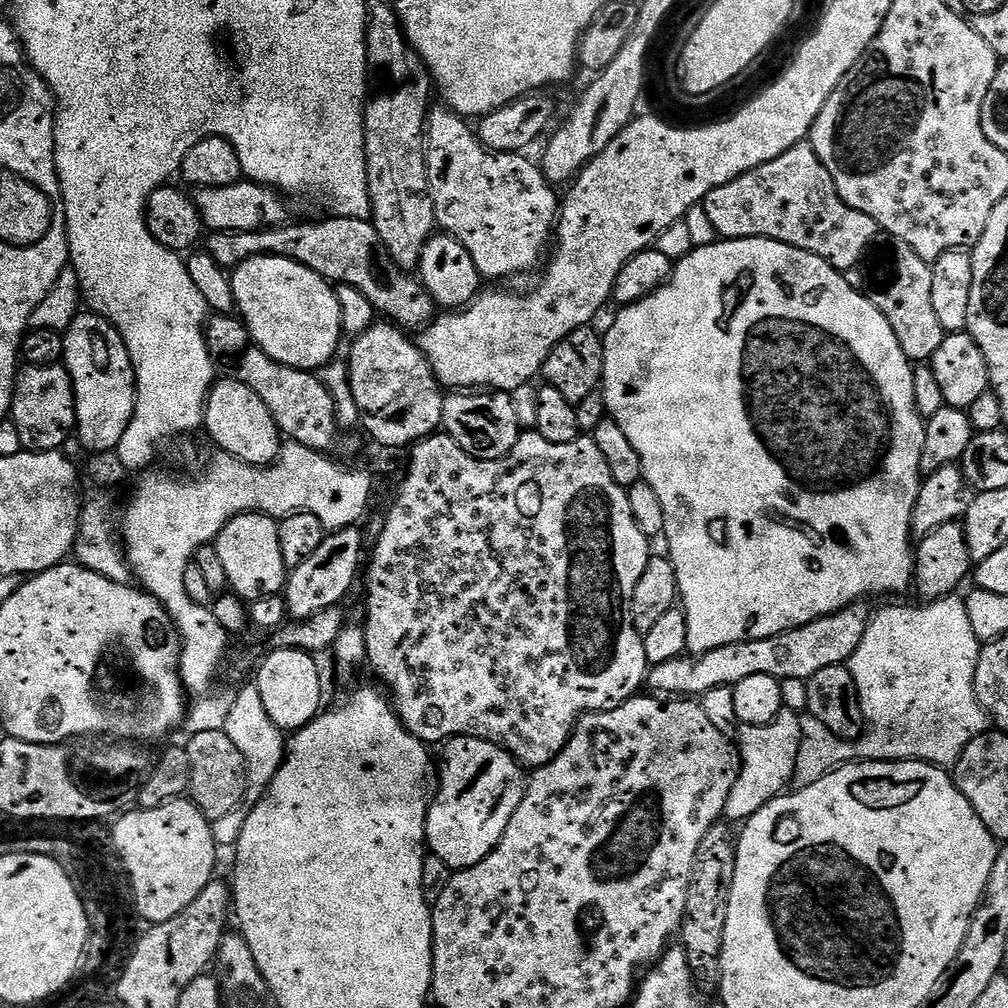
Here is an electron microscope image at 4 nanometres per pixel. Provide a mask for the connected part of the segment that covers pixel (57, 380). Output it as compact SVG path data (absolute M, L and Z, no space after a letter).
M63 363L50 366L24 364L17 371L12 395L10 422L22 438L25 452L59 452L76 430L76 395L68 369Z

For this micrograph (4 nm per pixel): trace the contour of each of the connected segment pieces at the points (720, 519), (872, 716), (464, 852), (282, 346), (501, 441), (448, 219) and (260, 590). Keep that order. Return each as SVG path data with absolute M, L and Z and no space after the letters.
M717 238L710 246L693 248L692 251L675 261L669 275L668 282L663 284L657 292L652 292L646 298L642 298L633 304L625 304L619 309L620 313L612 320L608 333L603 333L604 341L604 379L602 391L604 401L608 407L608 416L618 426L622 426L626 438L638 450L638 458L642 458L642 479L650 486L654 486L659 500L662 502L662 510L666 514L664 523L663 539L668 540L666 555L671 560L678 586L680 587L679 603L686 614L686 642L688 652L699 654L718 650L718 646L730 646L734 642L746 642L758 638L774 638L774 634L782 634L794 630L798 626L806 626L823 616L834 614L846 606L863 601L864 596L884 596L887 592L904 592L914 584L914 537L912 535L912 511L914 502L918 502L918 490L922 473L922 442L924 441L924 425L926 421L920 417L914 406L914 367L913 361L898 346L898 338L894 338L894 330L890 330L890 322L867 298L863 291L860 292L848 281L849 277L840 272L834 266L827 264L822 258L810 254L806 250L798 250L794 246L786 246L777 240L766 238L738 238L737 240L725 240Z
M959 595L941 596L938 600L924 602L919 606L921 608L880 608L877 612L875 609L866 626L866 634L862 634L862 642L858 642L858 650L854 650L852 657L848 659L846 667L852 671L852 677L860 695L860 714L866 721L866 731L859 739L855 742L841 739L839 736L835 736L829 728L822 726L822 722L818 722L818 718L807 714L800 716L802 738L798 746L798 762L794 766L794 774L792 775L792 784L796 788L814 786L814 782L818 782L823 776L830 774L835 768L839 768L841 764L851 764L857 758L862 760L925 760L926 763L937 764L939 768L945 770L951 769L955 765L961 747L967 744L970 739L968 712L979 713L981 711L980 703L976 700L976 691L972 679L978 666L982 642L974 634L973 628L970 627L970 614L966 614L966 606Z
M454 736L443 748L440 789L428 806L426 848L450 869L473 868L496 849L506 826L510 826L510 818L524 797L526 772L506 749L476 736Z
M251 256L231 273L232 289L236 299L235 311L244 321L252 340L270 358L304 372L316 372L325 364L333 363L336 347L342 341L342 318L338 310L336 289L314 270L281 256Z
M456 390L445 395L442 428L458 446L462 446L462 450L466 450L466 454L483 460L501 460L514 442L518 442L522 431L511 395L491 390L476 390L471 394Z
M447 106L439 107L433 107L428 113L426 121L426 147L424 149L424 153L426 154L426 170L428 171L428 189L430 190L430 198L434 202L434 214L436 215L437 225L447 235L453 236L458 242L462 242L462 246L466 246L470 258L474 258L474 266L478 266L478 274L485 281L504 280L507 276L516 276L519 272L530 271L540 259L542 259L541 261L545 259L546 253L550 248L550 241L554 236L554 229L558 219L557 189L549 184L544 176L543 167L537 161L535 164L534 161L527 160L527 155L519 152L489 152L488 149L482 146L482 142L476 137L475 131L470 127L469 121L465 117L459 116L457 112L453 112Z
M244 512L228 520L216 536L214 543L218 559L226 569L228 588L241 600L251 602L283 593L290 569L282 558L282 545L278 542L279 529L279 523L263 512Z

